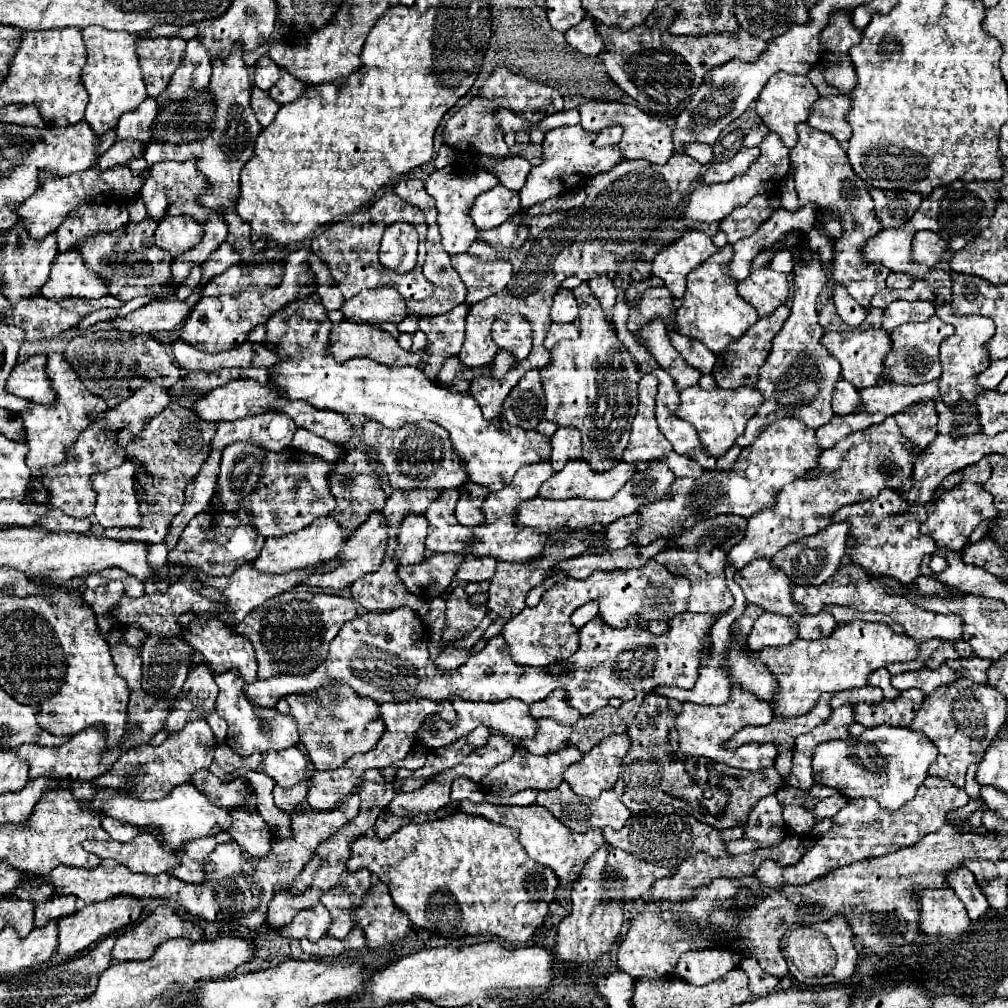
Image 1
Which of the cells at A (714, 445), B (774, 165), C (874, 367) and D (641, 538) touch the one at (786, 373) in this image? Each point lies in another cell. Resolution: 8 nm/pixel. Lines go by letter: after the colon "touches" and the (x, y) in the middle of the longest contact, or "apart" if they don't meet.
A: touches (754, 415)
B: apart
C: touches (831, 354)
D: touches (778, 419)

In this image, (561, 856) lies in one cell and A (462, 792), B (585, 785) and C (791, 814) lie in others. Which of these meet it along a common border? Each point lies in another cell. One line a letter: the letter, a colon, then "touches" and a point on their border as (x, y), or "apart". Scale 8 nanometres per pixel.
A: touches (471, 801)
B: apart
C: apart

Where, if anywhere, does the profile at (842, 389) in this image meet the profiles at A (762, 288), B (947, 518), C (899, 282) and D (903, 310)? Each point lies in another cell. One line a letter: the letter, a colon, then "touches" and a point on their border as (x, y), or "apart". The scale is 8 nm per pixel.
A: apart
B: apart
C: apart
D: apart

